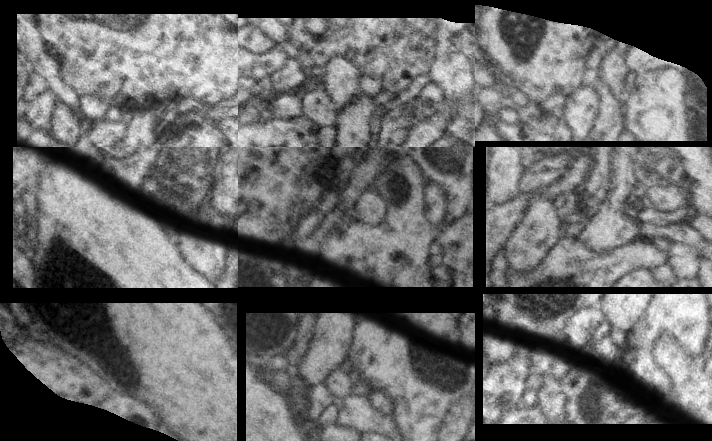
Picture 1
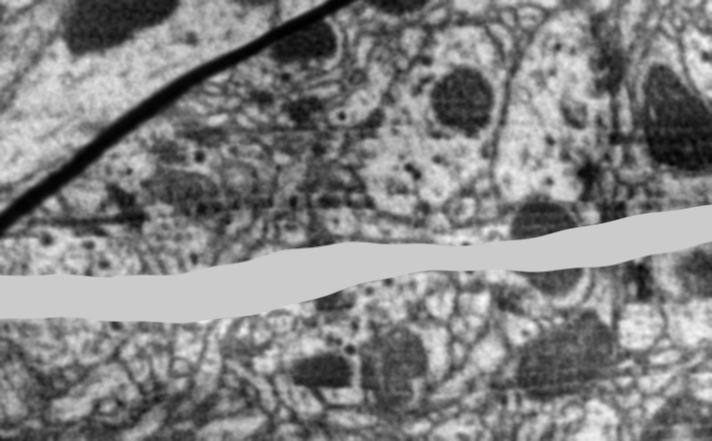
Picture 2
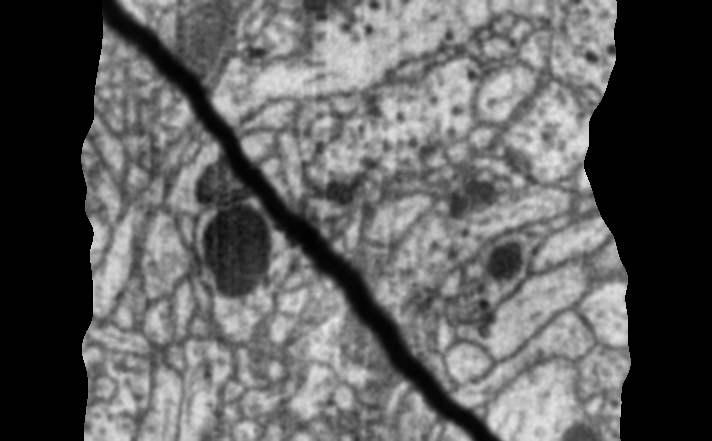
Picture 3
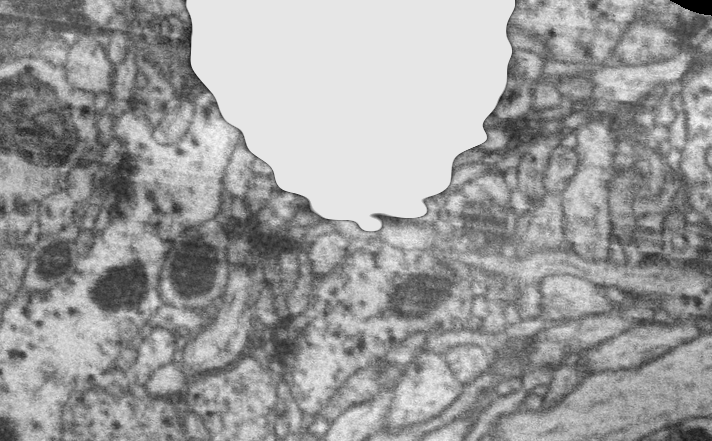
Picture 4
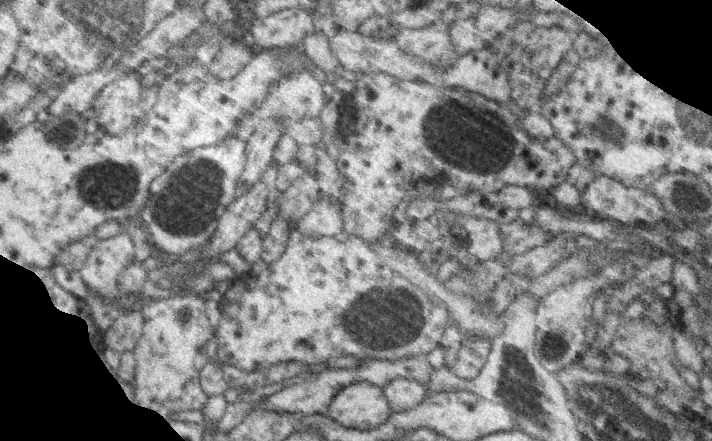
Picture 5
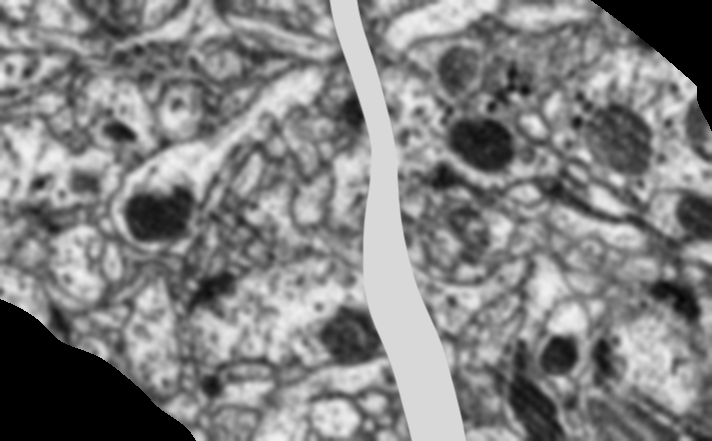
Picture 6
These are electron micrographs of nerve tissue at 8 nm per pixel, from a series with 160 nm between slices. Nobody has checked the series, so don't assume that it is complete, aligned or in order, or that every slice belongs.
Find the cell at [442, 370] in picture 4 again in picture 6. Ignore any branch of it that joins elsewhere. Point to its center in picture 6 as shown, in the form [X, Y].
[335, 419]

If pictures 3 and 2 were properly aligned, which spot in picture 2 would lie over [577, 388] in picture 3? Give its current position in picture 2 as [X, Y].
[192, 3]

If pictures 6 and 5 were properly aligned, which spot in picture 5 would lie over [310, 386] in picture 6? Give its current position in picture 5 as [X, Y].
[341, 381]

